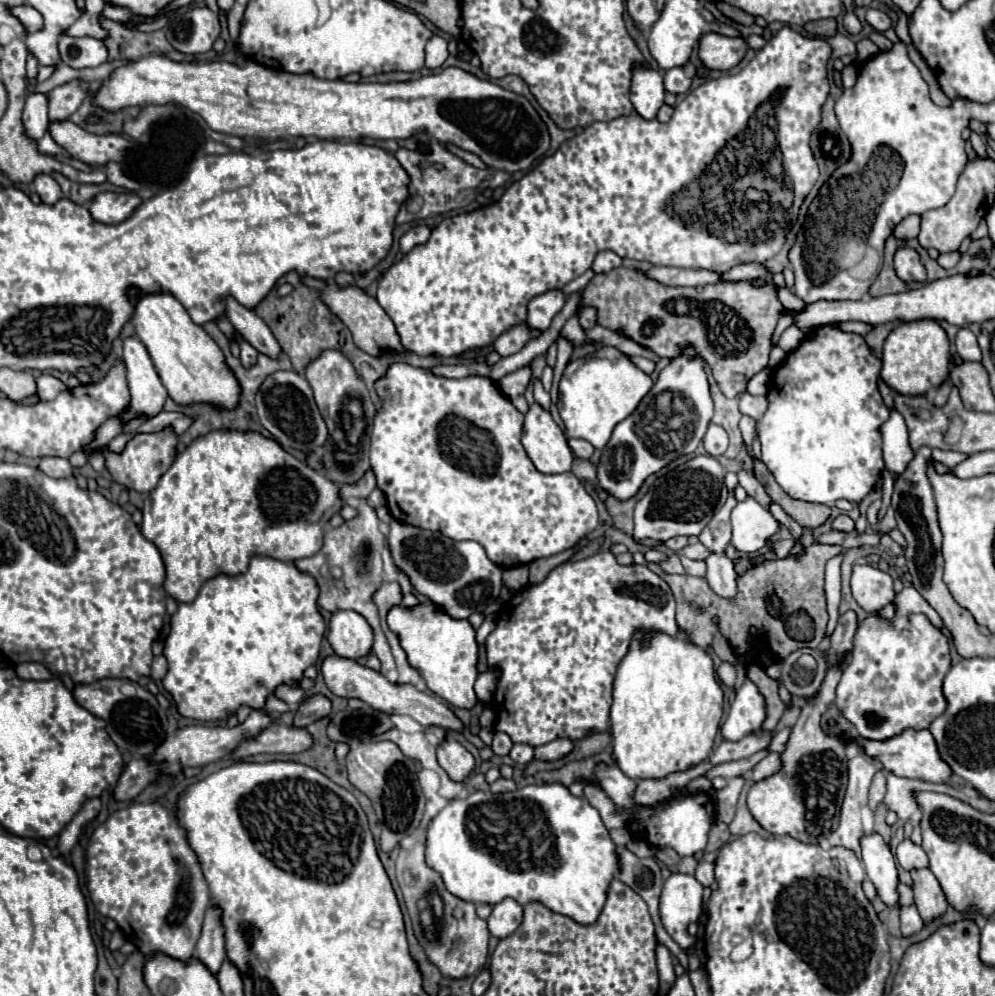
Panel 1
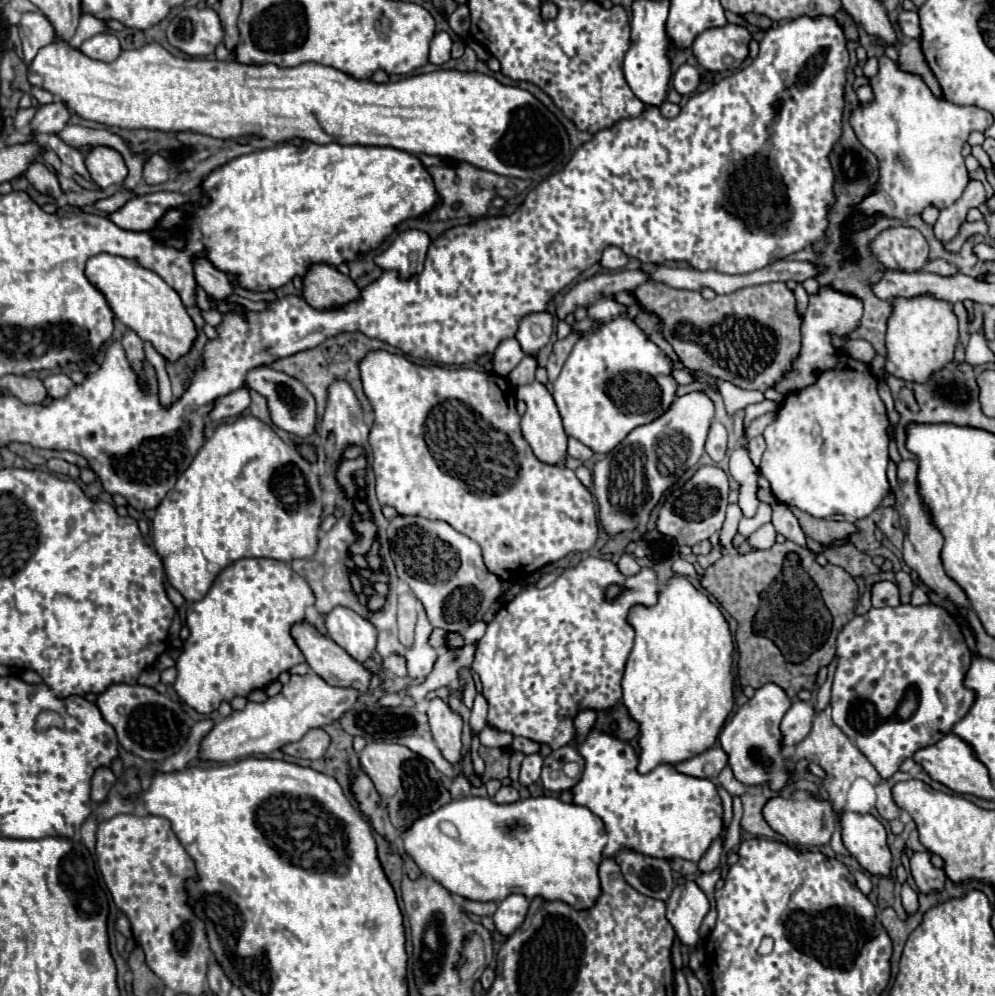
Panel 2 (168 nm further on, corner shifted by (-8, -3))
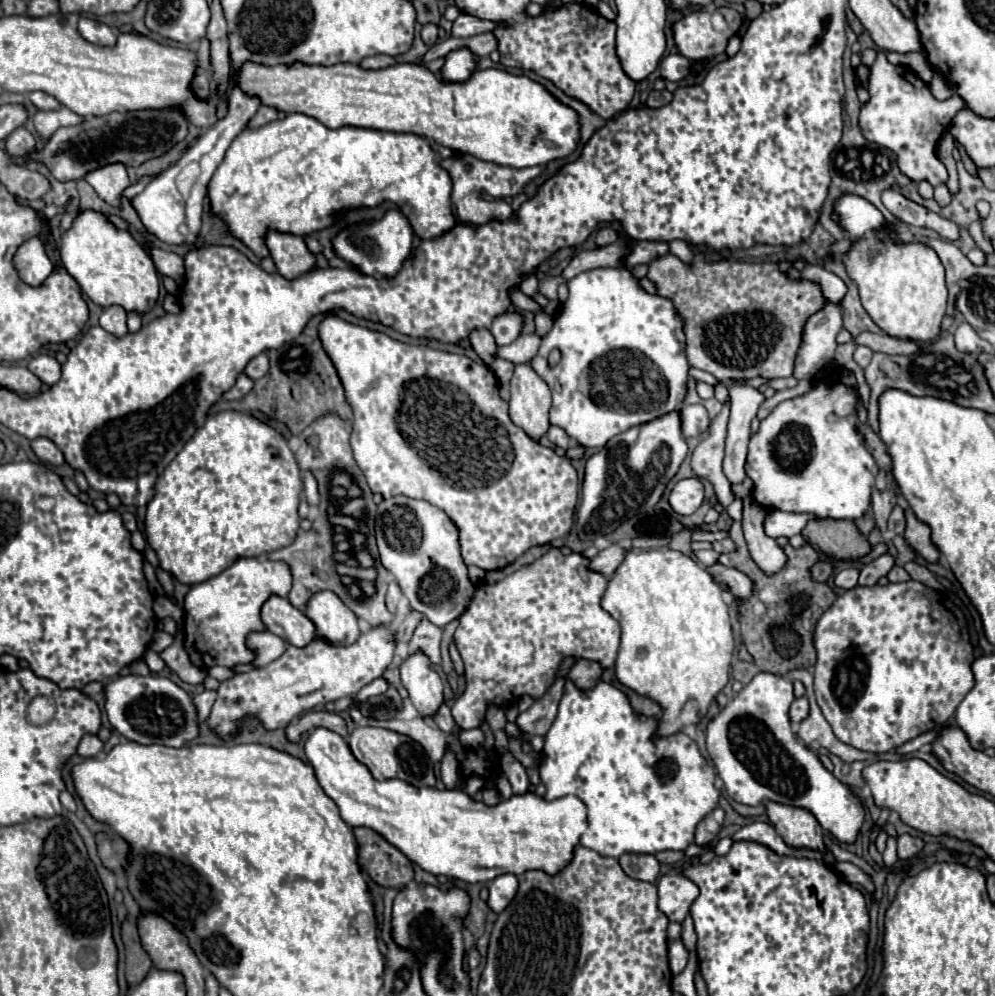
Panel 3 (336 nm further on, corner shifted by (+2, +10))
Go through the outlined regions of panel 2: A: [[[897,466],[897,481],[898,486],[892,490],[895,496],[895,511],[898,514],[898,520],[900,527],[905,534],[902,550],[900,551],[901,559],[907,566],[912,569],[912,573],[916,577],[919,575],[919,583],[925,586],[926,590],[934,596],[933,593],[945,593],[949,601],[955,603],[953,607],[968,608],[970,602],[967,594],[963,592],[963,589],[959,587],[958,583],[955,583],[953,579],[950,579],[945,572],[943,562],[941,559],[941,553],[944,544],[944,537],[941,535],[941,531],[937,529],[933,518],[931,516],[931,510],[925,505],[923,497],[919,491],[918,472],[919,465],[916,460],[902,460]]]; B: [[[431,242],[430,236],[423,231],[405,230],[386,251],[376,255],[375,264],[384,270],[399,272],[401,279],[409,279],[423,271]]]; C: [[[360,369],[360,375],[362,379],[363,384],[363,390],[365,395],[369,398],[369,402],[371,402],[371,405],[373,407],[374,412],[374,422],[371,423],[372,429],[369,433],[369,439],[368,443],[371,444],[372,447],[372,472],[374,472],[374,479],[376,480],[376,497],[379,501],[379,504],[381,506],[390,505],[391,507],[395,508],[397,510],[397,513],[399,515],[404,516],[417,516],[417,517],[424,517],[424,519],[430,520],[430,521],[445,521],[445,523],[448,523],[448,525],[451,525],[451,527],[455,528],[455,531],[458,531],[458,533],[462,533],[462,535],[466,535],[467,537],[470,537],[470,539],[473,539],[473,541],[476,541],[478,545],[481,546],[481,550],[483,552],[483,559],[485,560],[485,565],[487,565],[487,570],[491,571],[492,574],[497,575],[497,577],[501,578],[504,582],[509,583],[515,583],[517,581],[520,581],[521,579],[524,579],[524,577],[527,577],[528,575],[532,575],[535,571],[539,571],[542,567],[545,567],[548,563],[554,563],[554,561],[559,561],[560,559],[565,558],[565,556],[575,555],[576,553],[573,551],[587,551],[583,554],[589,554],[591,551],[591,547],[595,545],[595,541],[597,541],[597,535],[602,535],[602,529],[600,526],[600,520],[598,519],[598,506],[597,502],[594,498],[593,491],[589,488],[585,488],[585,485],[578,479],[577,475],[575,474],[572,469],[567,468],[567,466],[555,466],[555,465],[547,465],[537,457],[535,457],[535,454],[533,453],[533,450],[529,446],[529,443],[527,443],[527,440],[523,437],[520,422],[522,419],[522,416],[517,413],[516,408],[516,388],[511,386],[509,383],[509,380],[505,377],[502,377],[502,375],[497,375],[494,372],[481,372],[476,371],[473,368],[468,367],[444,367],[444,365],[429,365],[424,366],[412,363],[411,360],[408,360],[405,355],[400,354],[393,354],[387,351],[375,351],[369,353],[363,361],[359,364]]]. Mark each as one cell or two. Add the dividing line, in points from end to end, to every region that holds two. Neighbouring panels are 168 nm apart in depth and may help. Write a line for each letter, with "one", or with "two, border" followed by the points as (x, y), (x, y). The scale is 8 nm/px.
A: one
B: one
C: one

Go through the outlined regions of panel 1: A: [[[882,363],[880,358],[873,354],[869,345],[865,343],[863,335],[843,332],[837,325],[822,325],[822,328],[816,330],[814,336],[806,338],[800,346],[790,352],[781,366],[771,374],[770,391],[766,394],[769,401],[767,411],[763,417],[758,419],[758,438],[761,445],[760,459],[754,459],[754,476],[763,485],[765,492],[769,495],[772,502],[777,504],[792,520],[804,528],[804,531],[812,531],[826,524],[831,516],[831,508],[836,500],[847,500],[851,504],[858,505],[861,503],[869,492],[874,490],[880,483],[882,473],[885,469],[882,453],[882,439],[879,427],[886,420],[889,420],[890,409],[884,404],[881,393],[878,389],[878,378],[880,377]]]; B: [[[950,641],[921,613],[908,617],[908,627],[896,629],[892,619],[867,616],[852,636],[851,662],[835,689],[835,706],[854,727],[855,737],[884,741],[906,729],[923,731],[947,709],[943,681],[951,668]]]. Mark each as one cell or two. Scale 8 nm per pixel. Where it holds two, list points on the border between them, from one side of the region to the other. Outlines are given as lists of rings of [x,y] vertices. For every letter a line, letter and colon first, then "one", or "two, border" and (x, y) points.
A: two, border (760, 458), (775, 482), (789, 496), (831, 507)
B: one

